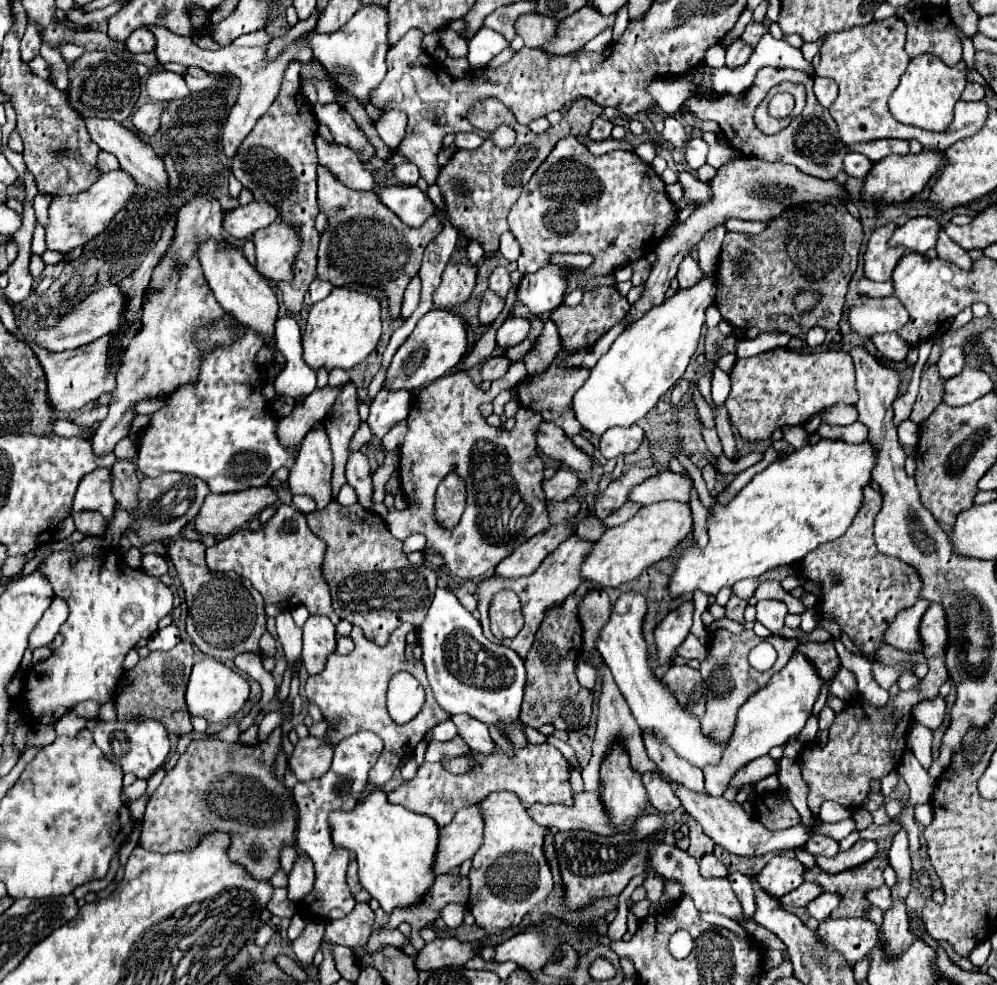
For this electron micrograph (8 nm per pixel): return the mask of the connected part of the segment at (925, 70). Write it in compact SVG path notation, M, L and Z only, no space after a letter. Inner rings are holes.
M930 53L916 55L910 59L906 73L900 79L900 85L892 93L888 105L892 115L908 125L916 125L928 131L944 131L954 119L954 105L960 99L966 87L966 63L960 61L954 67L948 67L940 61L940 57L932 57Z

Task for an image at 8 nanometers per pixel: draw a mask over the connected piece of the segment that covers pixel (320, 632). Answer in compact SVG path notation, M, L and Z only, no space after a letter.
M312 615L304 625L304 649L302 663L310 675L316 675L324 669L326 657L336 651L334 625L328 617Z

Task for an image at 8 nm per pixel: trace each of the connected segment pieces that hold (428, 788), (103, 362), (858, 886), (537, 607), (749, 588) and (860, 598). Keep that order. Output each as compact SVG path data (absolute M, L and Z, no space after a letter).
M496 743L490 755L468 751L466 757L474 759L476 765L466 775L452 775L448 769L444 769L440 761L422 763L412 781L402 783L398 789L388 793L388 801L400 803L414 813L430 815L438 823L438 827L448 825L460 807L480 803L490 793L502 791L502 789L518 793L518 797L526 807L532 807L536 801L572 805L572 791L568 783L568 763L564 761L564 755L556 747L548 743L542 743L542 745L528 743L524 747L510 745L510 749L512 749L512 755L506 755L502 747Z
M136 319L120 331L104 335L88 345L82 345L80 349L68 349L64 353L48 353L48 349L40 349L40 345L30 345L40 365L44 367L50 405L56 411L76 411L86 403L96 401L102 393L112 393L116 389L116 373L120 369L126 343L130 341L130 337L136 337L140 329L142 329L142 321Z
M888 849L878 851L878 855L872 857L872 861L866 861L864 865L858 865L856 869L828 875L820 867L814 867L806 871L804 879L816 881L818 885L822 885L824 891L840 893L844 897L840 907L830 917L836 917L836 919L866 917L868 907L872 907L872 903L866 899L866 893L880 889L884 885L882 873L886 867L888 867Z
M572 533L568 537L568 541L560 543L558 549L554 553L550 553L542 565L528 577L518 577L518 579L500 579L500 577L488 577L484 579L480 585L478 585L478 611L480 611L480 623L484 627L484 635L488 639L492 639L492 631L490 631L490 621L488 621L488 607L490 607L490 601L492 597L502 591L502 589L510 589L514 591L518 597L520 597L520 603L522 603L522 615L524 615L524 627L522 631L514 637L514 639L504 639L502 643L508 645L510 649L514 649L522 659L526 657L532 641L534 641L534 633L538 631L542 619L544 619L544 611L550 609L552 605L560 605L564 603L564 599L568 595L572 595L576 589L580 589L580 585L586 583L586 579L582 577L580 573L580 565L584 563L586 555L592 551L596 541L584 541L582 537L578 537L576 533Z
M744 579L744 581L738 581L738 583L732 587L732 593L734 593L736 597L748 601L748 599L754 595L756 587L758 587L758 581L756 581L756 579Z
M870 485L864 487L864 505L848 527L848 533L828 545L820 545L820 549L814 549L798 563L802 577L822 583L818 607L834 617L842 631L846 631L866 655L876 653L884 645L884 633L896 615L920 601L920 577L916 577L916 569L896 557L886 557L876 549L874 519L880 505L880 493Z

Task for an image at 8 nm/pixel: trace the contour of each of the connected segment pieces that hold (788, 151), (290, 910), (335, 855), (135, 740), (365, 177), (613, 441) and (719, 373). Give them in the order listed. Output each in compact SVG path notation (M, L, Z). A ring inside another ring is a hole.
M764 67L758 71L754 83L750 89L746 89L744 93L738 95L736 103L736 95L722 95L714 101L708 99L698 99L696 95L692 95L690 99L686 99L686 105L690 111L694 111L700 119L712 119L720 125L720 129L724 131L724 137L728 139L728 145L744 155L744 157L760 157L762 161L780 161L780 163L788 163L798 167L802 173L812 175L820 179L836 179L838 173L844 171L844 157L848 153L848 147L844 145L844 141L840 141L840 133L836 129L836 121L832 121L832 115L828 113L828 109L824 109L812 91L812 77L804 75L804 73L786 73L774 67ZM782 81L792 81L792 83L802 83L806 87L806 107L804 111L790 121L790 125L786 129L782 129L778 135L764 135L760 129L750 129L750 119L752 113L756 109L756 105L762 101L762 97L768 93L770 87L774 87L776 83ZM818 161L818 167L814 165Z
M276 889L276 891L274 891L274 897L272 897L270 903L268 903L268 909L270 909L270 913L272 913L274 917L286 917L286 919L290 919L290 917L294 915L296 905L294 905L292 901L288 901L286 889Z
M360 731L356 735L350 735L342 739L336 745L332 767L326 775L320 779L312 779L306 783L294 785L294 797L300 809L300 829L298 829L298 843L300 849L310 853L310 859L314 861L316 871L316 883L312 893L298 905L298 909L306 915L318 915L320 919L340 919L346 917L356 901L346 885L346 867L350 861L350 855L346 849L340 849L332 845L332 827L328 825L330 811L352 811L356 803L360 801L366 785L368 785L368 773L378 761L382 751L382 741L378 735L370 731Z
M98 717L88 719L88 731L94 737L94 743L102 749L102 753L116 765L124 769L124 773L134 773L138 779L148 781L166 761L170 753L170 737L164 729L164 723L154 719L132 717L130 721L100 721Z
M316 133L316 149L320 163L330 167L346 187L362 191L374 187L374 177L362 167L356 153L346 145L328 143L320 133Z
M632 425L628 429L612 427L608 429L600 439L600 451L606 459L618 457L622 453L634 453L644 439L644 431L638 425Z
M714 367L714 377L712 377L712 399L714 399L714 403L722 407L728 393L730 393L730 377L722 369Z

